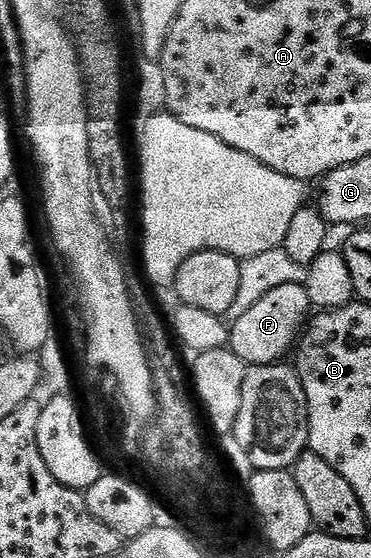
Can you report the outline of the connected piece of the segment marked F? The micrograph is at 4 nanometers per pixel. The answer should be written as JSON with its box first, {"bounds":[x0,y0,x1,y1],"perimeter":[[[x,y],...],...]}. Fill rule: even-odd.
{"bounds":[229,283,312,365],"perimeter":[[[291,283],[270,290],[266,297],[250,310],[239,313],[229,329],[229,347],[242,358],[245,365],[274,364],[291,351],[304,330],[312,312],[309,302],[309,292],[305,285]]]}

